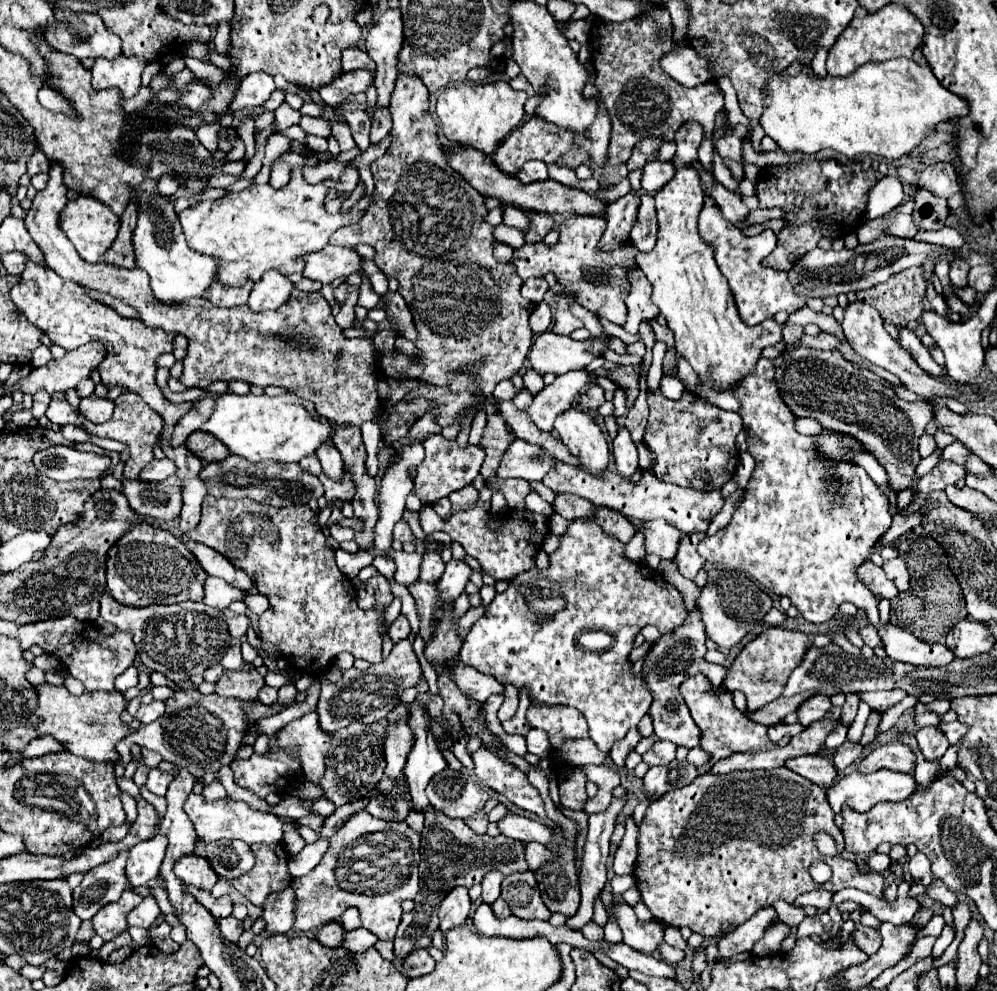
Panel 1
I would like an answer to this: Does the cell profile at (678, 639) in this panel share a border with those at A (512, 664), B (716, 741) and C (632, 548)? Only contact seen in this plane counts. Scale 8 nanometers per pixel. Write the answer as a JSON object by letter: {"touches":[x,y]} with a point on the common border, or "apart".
{"A":{"touches":[648,690]},"B":{"touches":[687,706]},"C":"apart"}

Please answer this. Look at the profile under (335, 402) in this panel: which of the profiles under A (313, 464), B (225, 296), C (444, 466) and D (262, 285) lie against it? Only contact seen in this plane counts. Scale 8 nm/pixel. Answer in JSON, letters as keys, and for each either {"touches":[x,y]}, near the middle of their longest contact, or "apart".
{"A":"apart","B":{"touches":[223,307]},"C":"apart","D":{"touches":[269,309]}}

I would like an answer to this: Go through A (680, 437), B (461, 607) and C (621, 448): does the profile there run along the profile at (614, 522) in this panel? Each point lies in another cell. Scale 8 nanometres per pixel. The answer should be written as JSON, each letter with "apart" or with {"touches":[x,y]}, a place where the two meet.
{"A":"apart","B":"apart","C":"apart"}

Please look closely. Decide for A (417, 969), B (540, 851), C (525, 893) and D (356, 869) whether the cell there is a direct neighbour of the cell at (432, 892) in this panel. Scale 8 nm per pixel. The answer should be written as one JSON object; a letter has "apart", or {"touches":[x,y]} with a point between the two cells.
{"A":{"touches":[413,949]},"B":{"touches":[524,856]},"C":{"touches":[516,872]},"D":{"touches":[418,867]}}

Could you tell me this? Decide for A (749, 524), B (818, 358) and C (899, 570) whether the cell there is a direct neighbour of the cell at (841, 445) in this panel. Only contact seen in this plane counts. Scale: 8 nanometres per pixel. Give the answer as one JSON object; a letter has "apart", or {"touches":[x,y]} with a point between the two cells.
{"A":{"touches":[825,454]},"B":{"touches":[847,435]},"C":"apart"}

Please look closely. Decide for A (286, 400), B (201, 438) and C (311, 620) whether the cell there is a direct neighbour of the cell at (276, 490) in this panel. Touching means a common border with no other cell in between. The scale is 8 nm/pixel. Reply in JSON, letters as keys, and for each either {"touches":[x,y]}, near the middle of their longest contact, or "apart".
{"A":{"touches":[263,460]},"B":{"touches":[217,460]},"C":{"touches":[256,501]}}

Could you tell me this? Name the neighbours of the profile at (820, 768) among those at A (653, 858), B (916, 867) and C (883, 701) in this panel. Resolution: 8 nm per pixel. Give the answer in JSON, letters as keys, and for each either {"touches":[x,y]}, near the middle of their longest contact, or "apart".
{"A":{"touches":[804,777]},"B":"apart","C":"apart"}

